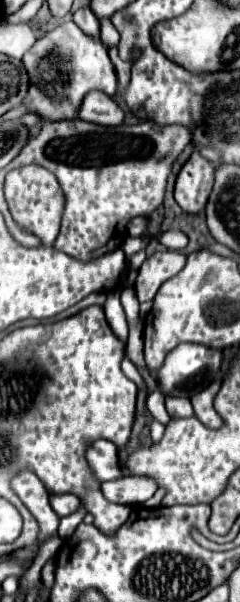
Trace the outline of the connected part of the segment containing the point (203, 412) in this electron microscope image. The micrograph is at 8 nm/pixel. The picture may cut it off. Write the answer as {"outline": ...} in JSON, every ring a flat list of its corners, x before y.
{"outline":[[222,374,208,388,204,388,202,392,198,392,190,398,194,414,208,428,220,428,222,426,222,418,214,409,214,398,220,390,220,380,222,380]]}

